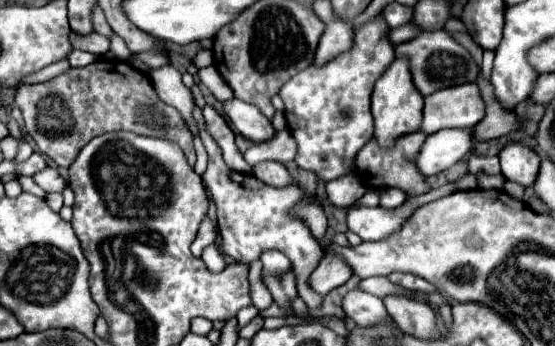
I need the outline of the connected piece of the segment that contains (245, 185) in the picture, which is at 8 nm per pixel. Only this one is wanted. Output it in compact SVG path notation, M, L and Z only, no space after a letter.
M194 109L194 119L200 127L200 139L208 151L208 169L202 175L202 183L208 191L208 197L216 203L218 209L218 229L220 229L220 249L230 255L234 261L250 265L254 259L258 259L266 249L278 249L282 251L296 271L296 281L300 289L300 297L306 301L310 309L318 307L322 303L322 297L316 293L310 293L310 287L306 285L310 273L314 271L314 265L320 263L324 251L320 243L312 237L310 229L296 217L290 215L290 209L304 197L304 191L294 183L290 189L274 189L270 185L262 185L254 175L242 175L234 173L232 169L226 169L226 163L222 161L222 153L218 153L218 145L210 141L210 135L206 129L202 129L202 111Z

